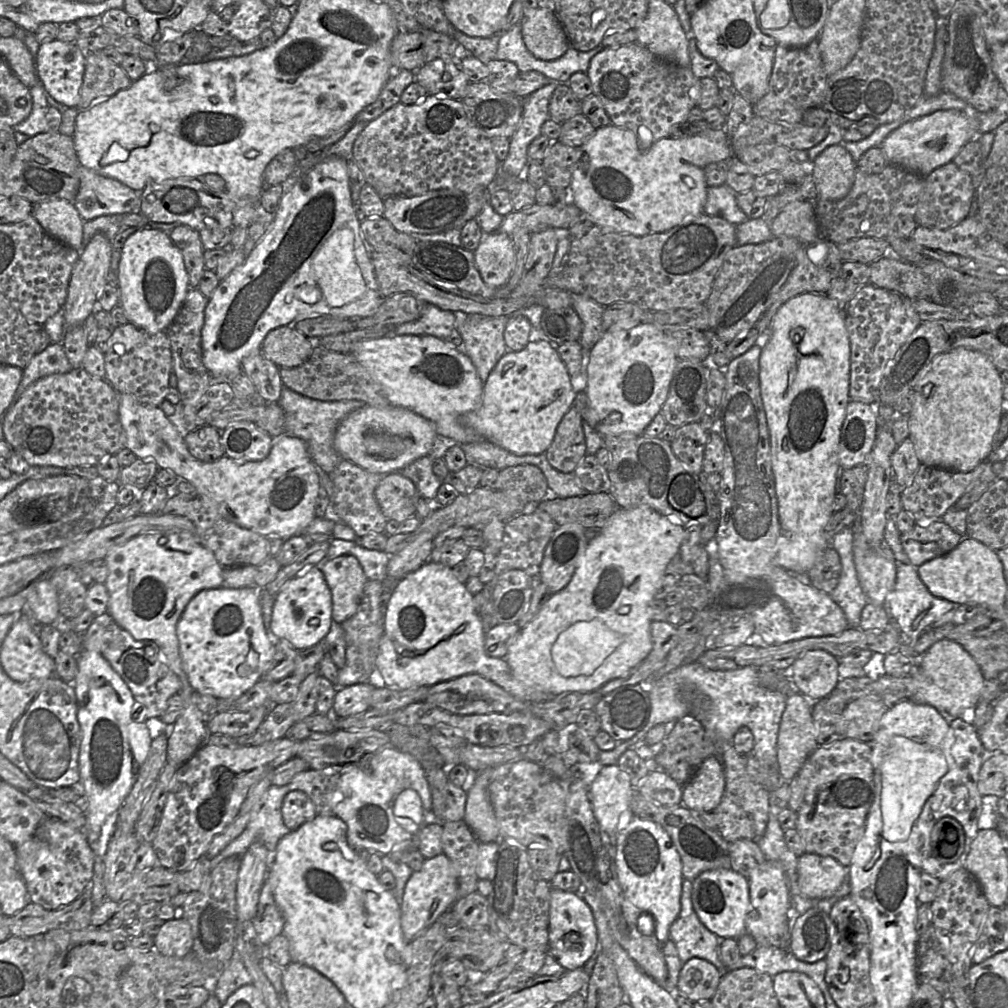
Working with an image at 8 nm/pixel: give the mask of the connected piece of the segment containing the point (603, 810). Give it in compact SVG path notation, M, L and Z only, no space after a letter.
M617 764L602 766L589 787L589 801L598 825L615 845L619 816L630 810L633 789L629 776Z

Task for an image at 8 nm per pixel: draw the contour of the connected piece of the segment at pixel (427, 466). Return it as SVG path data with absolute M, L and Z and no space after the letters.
M424 456L407 465L403 469L393 473L400 473L412 480L419 492L420 497L433 499L442 485L442 479L433 472L433 460L430 456Z

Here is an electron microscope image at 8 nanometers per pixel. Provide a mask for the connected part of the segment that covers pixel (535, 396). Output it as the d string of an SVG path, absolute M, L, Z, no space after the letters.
M539 340L536 342L528 342L524 349L513 352L507 350L506 353L500 358L494 369L491 371L487 380L484 383L483 387L483 396L481 400L481 404L477 410L474 412L468 413L461 418L461 421L468 427L475 430L478 434L480 434L485 440L490 441L509 452L516 455L538 455L543 454L551 445L556 429L562 420L563 416L567 413L567 411L573 406L574 398L576 393L574 392L571 386L571 377L567 372L567 369L562 362L560 356L557 353L556 347L546 340Z

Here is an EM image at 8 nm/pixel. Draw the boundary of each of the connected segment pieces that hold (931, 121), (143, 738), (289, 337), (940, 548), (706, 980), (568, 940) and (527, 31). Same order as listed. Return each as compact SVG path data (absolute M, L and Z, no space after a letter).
M939 110L908 121L892 131L882 142L889 164L901 166L920 176L927 176L934 169L951 162L968 141L979 134L978 122L972 114L962 110Z
M84 649L80 651L77 656L77 674L73 681L73 688L77 698L77 720L82 736L79 751L79 783L83 789L83 795L88 800L85 811L85 836L94 853L95 861L102 825L109 815L119 811L130 793L148 756L152 739L145 722L139 723L132 719L135 700L129 687L100 653Z
M281 326L265 336L261 352L279 368L294 368L307 361L314 344L293 326Z
M942 518L928 520L917 520L912 530L901 533L902 547L916 567L950 552L963 538Z
M693 957L681 968L674 993L686 995L691 1001L711 1000L716 993L722 972L711 962Z
M551 889L548 953L566 970L584 967L598 950L598 933L592 911L576 892Z
M538 7L526 11L521 29L526 48L539 60L556 60L570 47L563 27L550 8Z

